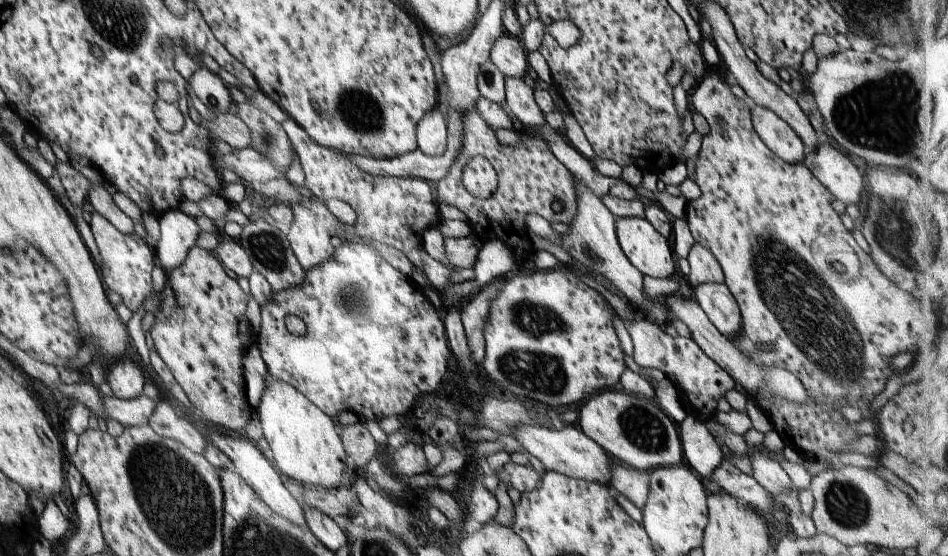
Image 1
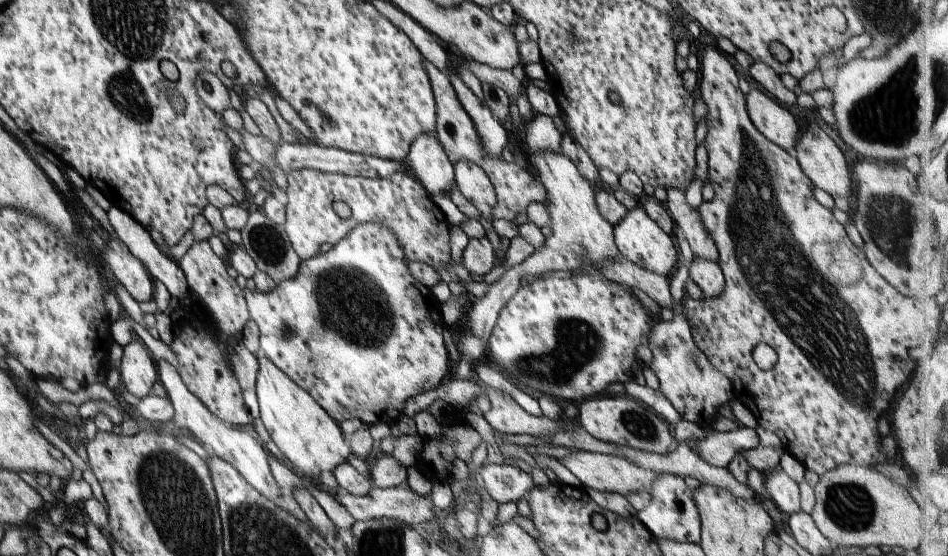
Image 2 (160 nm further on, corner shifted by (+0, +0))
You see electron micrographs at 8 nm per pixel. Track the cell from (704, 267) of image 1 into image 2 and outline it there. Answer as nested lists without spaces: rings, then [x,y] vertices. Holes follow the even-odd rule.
[[[670,189],[667,192],[665,205],[676,222],[677,229],[681,230],[687,238],[694,256],[716,263],[719,259],[719,252],[713,236],[706,230],[697,209],[686,201],[685,192]]]

